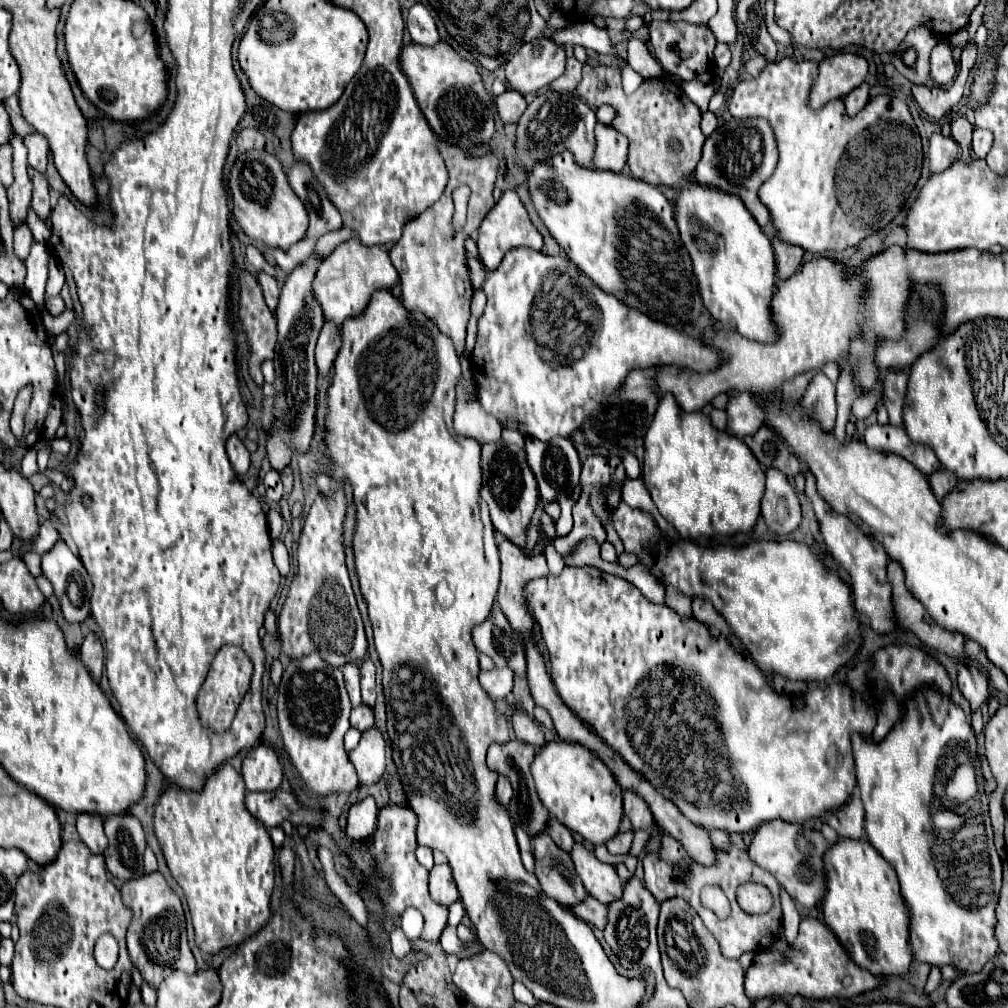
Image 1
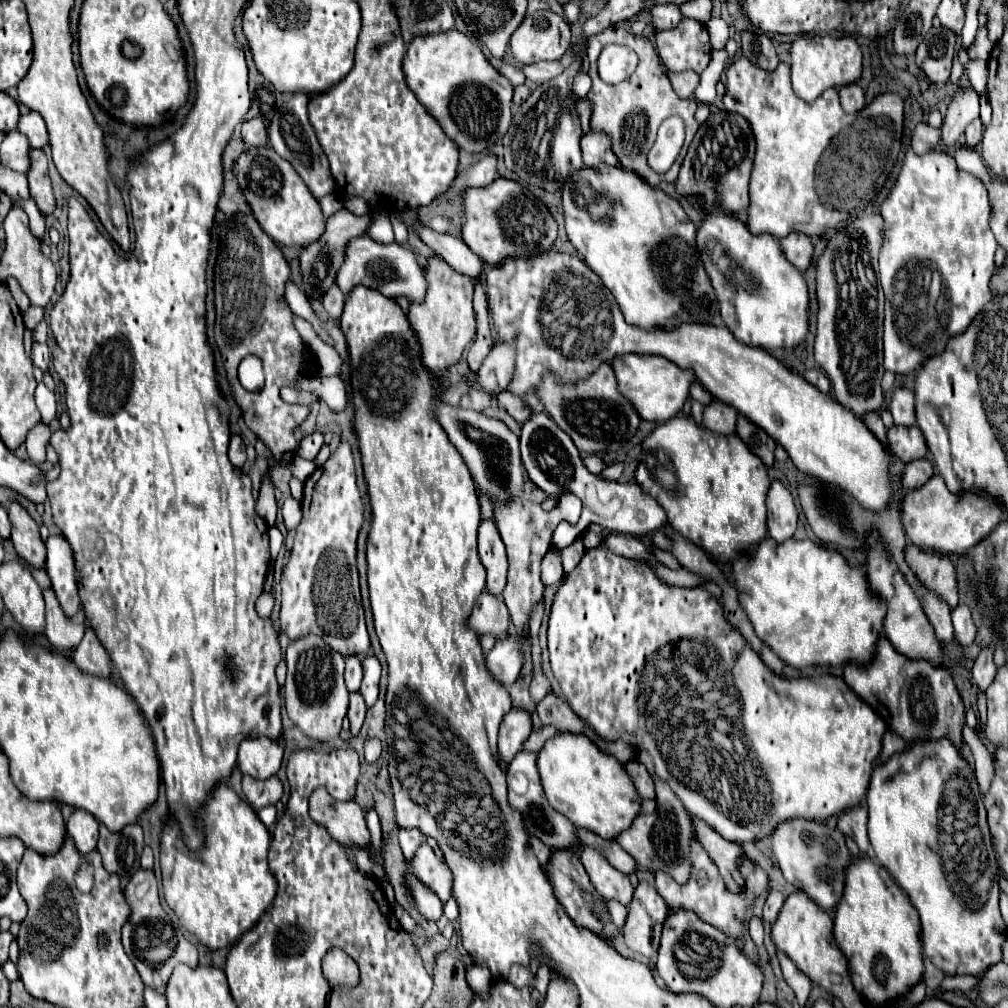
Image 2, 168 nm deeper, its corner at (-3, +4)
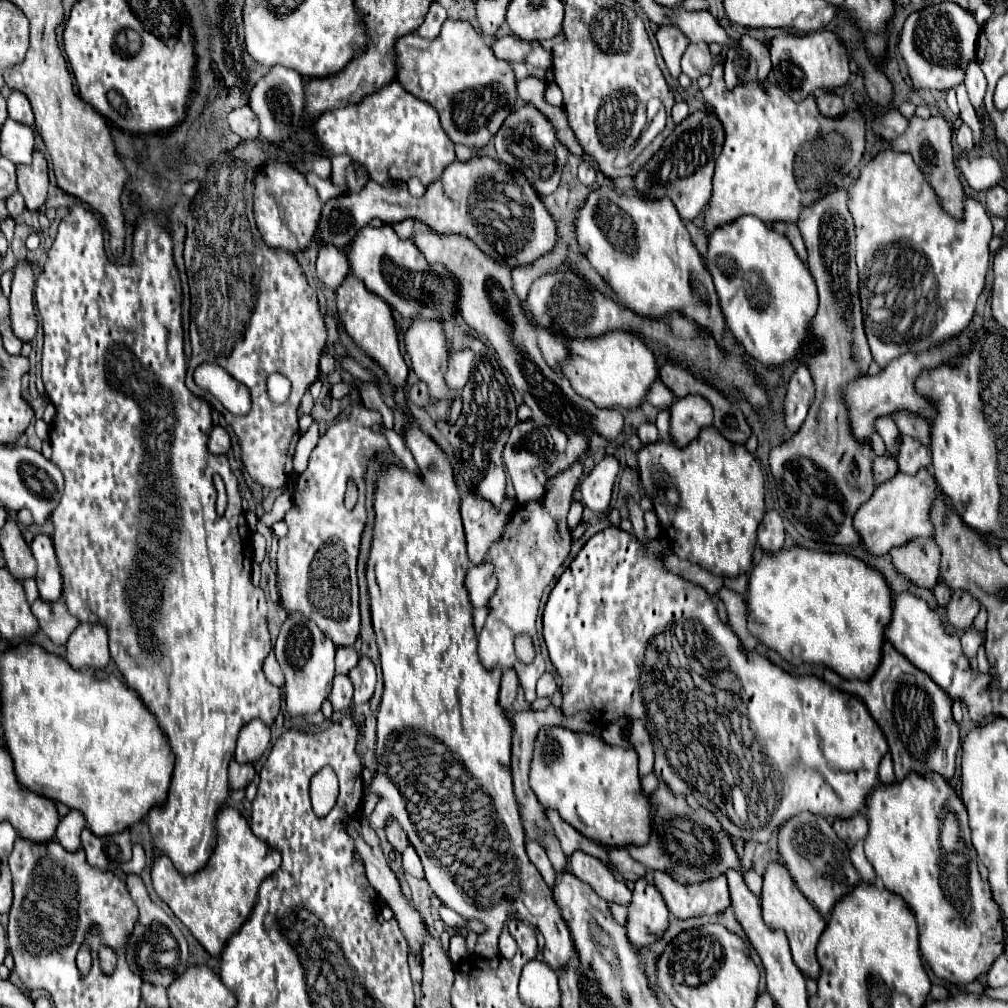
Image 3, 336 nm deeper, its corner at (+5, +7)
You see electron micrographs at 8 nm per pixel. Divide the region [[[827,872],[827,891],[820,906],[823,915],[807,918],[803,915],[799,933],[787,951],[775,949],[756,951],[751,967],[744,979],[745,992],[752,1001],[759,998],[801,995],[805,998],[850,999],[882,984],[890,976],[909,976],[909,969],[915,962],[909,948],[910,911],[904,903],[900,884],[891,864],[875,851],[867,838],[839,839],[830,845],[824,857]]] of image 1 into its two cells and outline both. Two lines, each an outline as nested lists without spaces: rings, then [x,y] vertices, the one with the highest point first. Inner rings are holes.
[[[867,838],[839,839],[830,845],[830,850],[824,857],[827,872],[827,891],[820,906],[823,908],[822,921],[835,933],[841,946],[847,951],[850,960],[863,970],[868,970],[873,976],[909,976],[909,969],[915,962],[909,948],[910,911],[904,903],[900,892],[900,884],[891,864],[875,851]]]
[[[803,915],[800,923],[799,933],[787,951],[772,948],[756,951],[755,960],[746,971],[744,979],[748,998],[755,1001],[765,997],[801,995],[814,1001],[850,999],[881,986],[882,977],[873,976],[868,970],[854,964],[835,933],[824,924],[821,917],[807,918]]]

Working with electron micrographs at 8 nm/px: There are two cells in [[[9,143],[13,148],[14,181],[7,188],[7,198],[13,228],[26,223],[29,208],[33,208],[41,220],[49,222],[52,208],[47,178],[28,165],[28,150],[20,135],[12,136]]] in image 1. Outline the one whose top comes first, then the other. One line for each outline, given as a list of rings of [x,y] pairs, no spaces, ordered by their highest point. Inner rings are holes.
[[[14,135],[9,140],[13,148],[14,181],[7,188],[9,218],[13,228],[26,223],[27,211],[32,200],[32,183],[28,173],[28,150],[22,137]]]
[[[28,165],[28,173],[32,183],[32,200],[30,208],[33,208],[41,220],[49,222],[52,208],[49,203],[50,186],[48,185],[47,178],[45,178],[44,174],[32,168],[31,165]]]

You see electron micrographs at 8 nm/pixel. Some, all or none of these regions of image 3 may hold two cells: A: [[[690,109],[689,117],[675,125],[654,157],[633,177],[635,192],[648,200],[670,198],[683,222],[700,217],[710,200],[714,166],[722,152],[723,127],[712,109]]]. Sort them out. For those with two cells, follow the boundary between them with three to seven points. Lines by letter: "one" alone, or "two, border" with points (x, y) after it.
A: one

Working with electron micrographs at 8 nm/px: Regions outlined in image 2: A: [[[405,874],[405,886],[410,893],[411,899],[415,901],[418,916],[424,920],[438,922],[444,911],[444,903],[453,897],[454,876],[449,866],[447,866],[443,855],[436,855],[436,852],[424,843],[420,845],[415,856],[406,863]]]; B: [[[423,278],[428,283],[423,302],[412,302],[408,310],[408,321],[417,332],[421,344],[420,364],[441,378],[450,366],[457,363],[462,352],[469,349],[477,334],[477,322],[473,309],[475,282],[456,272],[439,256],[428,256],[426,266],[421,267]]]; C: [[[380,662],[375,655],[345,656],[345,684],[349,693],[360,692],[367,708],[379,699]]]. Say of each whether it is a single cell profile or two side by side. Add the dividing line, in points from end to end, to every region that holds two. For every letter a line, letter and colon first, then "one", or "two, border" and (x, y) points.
A: two, border (407, 862), (410, 864), (413, 873), (443, 903)
B: one
C: two, border (363, 656), (361, 662), (362, 678), (359, 691)

